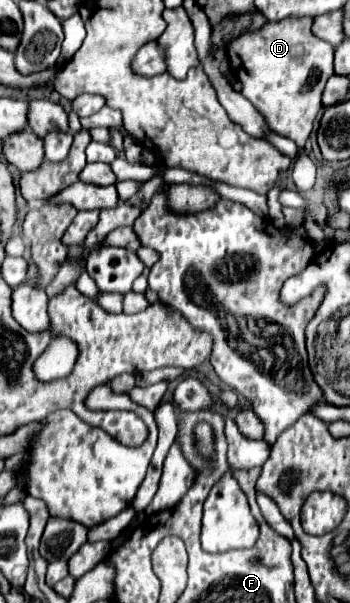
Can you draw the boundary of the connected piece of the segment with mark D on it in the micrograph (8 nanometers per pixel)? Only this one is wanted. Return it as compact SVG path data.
M294 16L280 22L266 22L262 30L240 36L228 46L230 66L242 84L240 94L266 114L266 120L276 134L294 140L301 152L292 168L292 179L300 193L315 185L316 166L302 152L314 128L314 118L322 108L326 80L334 74L334 48L312 34L312 20L314 18L308 16Z

